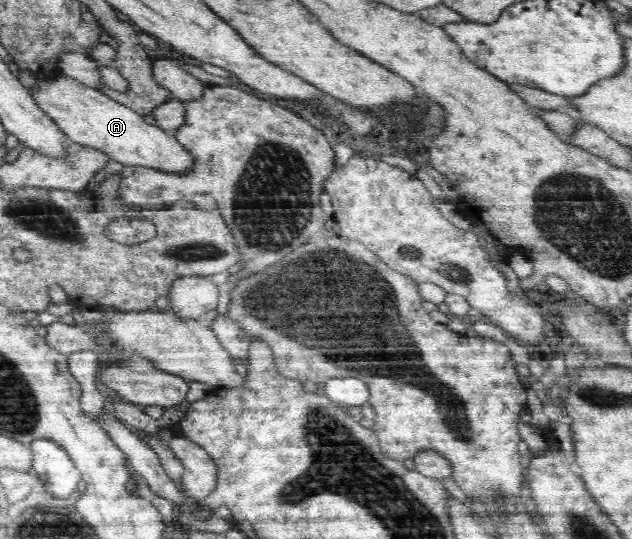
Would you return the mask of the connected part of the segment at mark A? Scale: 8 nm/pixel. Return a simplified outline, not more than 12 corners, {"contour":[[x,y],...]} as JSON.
{"contour":[[40,76],[33,97],[70,142],[183,174],[195,158],[114,95]]}

